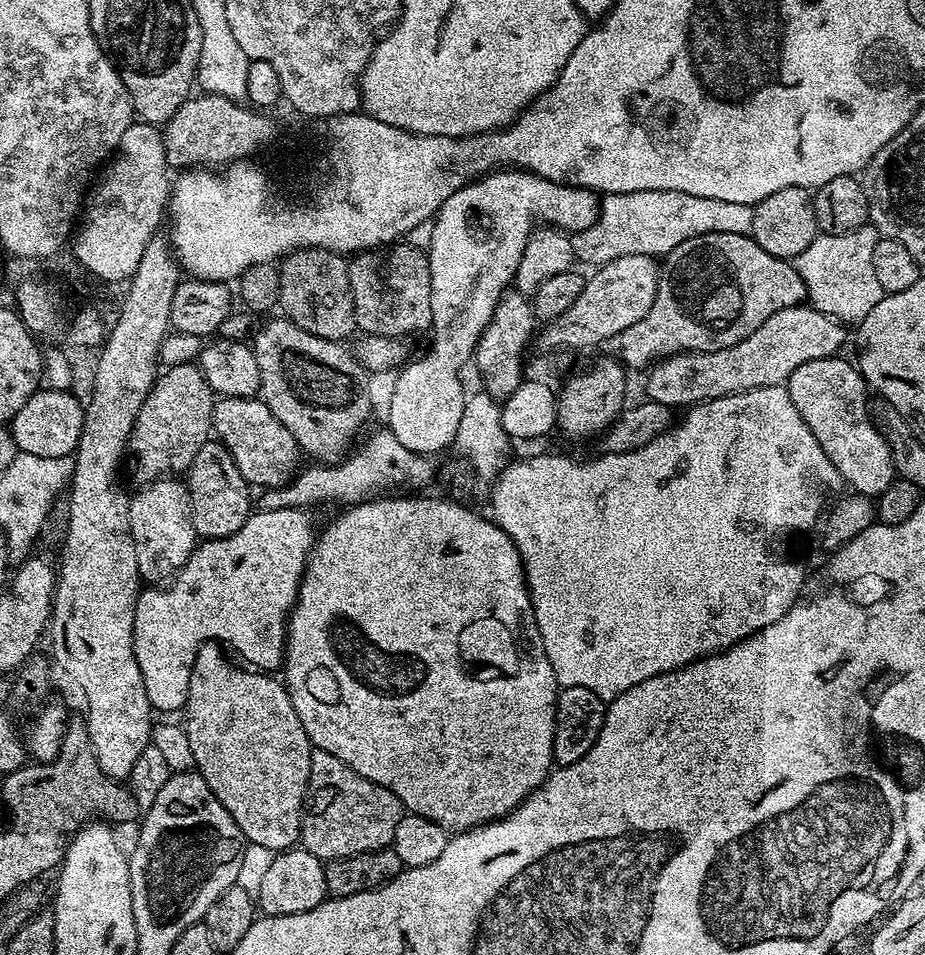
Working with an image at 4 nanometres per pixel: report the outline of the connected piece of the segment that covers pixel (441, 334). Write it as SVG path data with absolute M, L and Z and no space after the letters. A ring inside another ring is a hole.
M493 170L487 176L481 176L479 180L474 180L467 184L462 190L458 190L454 194L450 194L450 198L446 198L446 202L440 207L434 219L431 221L432 237L426 249L428 265L430 266L430 314L432 315L432 327L430 329L430 337L432 336L432 345L428 348L425 356L409 359L395 373L396 381L392 384L392 393L388 396L388 424L387 431L394 434L394 438L398 442L402 442L402 446L406 446L412 452L421 454L433 454L432 452L440 452L443 448L452 448L456 442L458 434L458 422L462 422L462 410L464 409L464 401L466 393L464 393L464 384L460 381L460 371L464 368L464 363L473 359L476 343L482 338L482 334L486 330L486 326L490 322L490 318L494 314L494 306L498 306L498 302L502 298L502 294L509 291L510 285L516 279L516 271L518 270L518 262L522 262L522 250L526 248L528 236L536 231L538 226L551 226L559 228L569 234L584 232L590 226L596 224L596 219L600 216L601 197L597 193L592 192L589 188L571 188L568 184L555 184L541 176L535 176L532 172L523 170Z

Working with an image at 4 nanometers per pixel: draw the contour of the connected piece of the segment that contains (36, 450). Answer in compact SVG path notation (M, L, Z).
M40 388L9 421L8 429L15 440L17 451L37 455L38 458L60 458L75 453L83 425L84 408L73 394L64 388Z

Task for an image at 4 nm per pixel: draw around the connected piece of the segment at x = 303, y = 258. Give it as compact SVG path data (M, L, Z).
M297 248L279 261L280 303L279 311L294 321L302 330L318 334L318 338L347 341L351 332L357 331L354 298L350 294L348 260L341 253L321 248Z

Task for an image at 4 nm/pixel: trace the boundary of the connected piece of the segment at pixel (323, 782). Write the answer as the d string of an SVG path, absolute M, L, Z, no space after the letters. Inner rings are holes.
M313 748L310 758L310 778L308 793L304 799L304 813L300 823L299 843L310 854L322 861L346 858L350 854L362 854L370 850L387 848L394 838L394 830L398 830L398 822L406 815L406 809L399 798L390 790L362 778L342 758L334 758L334 754L326 754L326 750Z

